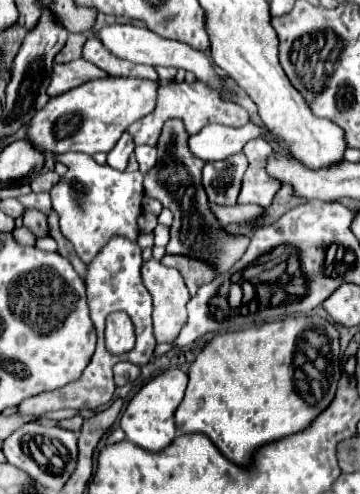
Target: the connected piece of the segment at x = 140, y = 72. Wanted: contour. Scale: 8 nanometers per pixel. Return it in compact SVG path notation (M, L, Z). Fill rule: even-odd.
M90 37L84 45L82 57L90 63L94 63L96 67L100 67L102 71L106 71L108 75L130 75L130 77L146 77L146 79L158 79L154 67L150 65L136 65L124 59L114 57L96 37Z

